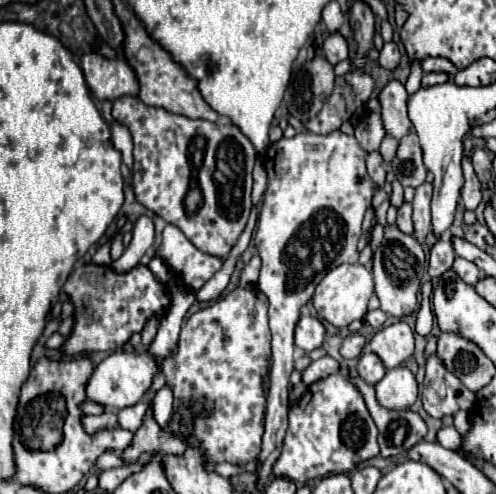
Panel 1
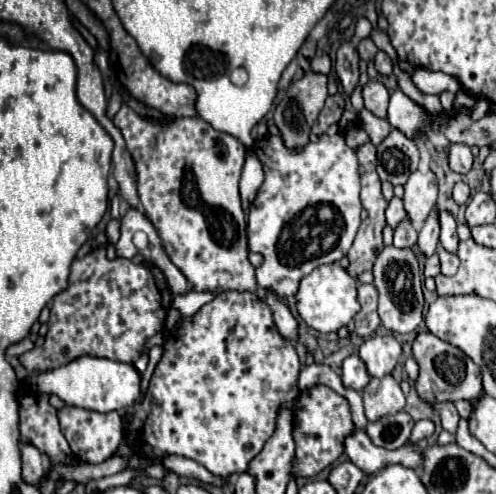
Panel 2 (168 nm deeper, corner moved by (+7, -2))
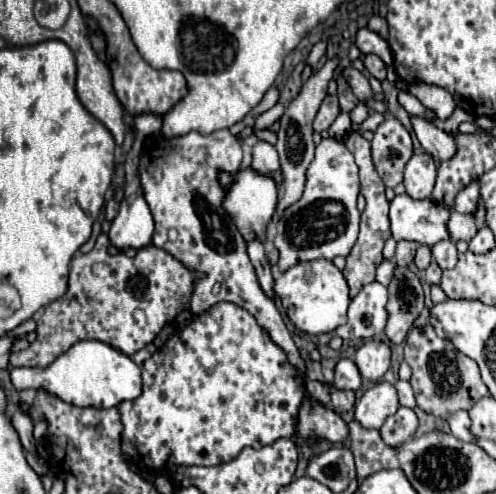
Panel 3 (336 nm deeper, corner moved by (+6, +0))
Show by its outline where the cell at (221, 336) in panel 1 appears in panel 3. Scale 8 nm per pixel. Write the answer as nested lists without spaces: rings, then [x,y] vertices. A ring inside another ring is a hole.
[[[217,303],[211,309],[207,309],[205,313],[197,315],[187,327],[183,327],[179,331],[179,337],[169,337],[167,343],[153,353],[153,357],[149,361],[145,361],[143,367],[143,393],[133,399],[133,401],[123,401],[119,405],[119,413],[121,413],[121,421],[123,421],[123,435],[121,435],[121,449],[123,453],[141,469],[149,469],[149,471],[159,471],[167,465],[219,465],[225,461],[235,459],[245,447],[265,447],[269,443],[273,443],[275,439],[281,437],[291,437],[293,429],[295,429],[295,419],[297,419],[297,411],[301,407],[301,401],[305,397],[303,393],[303,379],[299,375],[299,369],[295,365],[291,365],[291,361],[287,359],[285,349],[281,349],[271,337],[269,333],[257,323],[257,319],[245,311],[243,307],[235,305],[235,303]]]

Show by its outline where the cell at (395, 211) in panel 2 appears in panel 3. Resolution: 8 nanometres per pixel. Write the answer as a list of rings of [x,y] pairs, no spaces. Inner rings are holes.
[[[407,193],[395,195],[389,211],[393,239],[409,239],[431,247],[437,241],[451,237],[447,227],[449,215],[451,211],[433,199],[413,201]]]

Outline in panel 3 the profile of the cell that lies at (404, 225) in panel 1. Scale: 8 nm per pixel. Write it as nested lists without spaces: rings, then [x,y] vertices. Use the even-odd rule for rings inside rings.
[[[399,241],[393,261],[395,261],[397,265],[413,265],[415,249],[417,249],[417,243],[415,243],[415,241]]]

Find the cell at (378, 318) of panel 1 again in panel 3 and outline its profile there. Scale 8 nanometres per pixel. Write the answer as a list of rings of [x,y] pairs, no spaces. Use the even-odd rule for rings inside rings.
[[[373,281],[365,285],[349,303],[349,321],[339,326],[335,334],[343,340],[371,339],[385,329],[387,321],[387,289]]]

